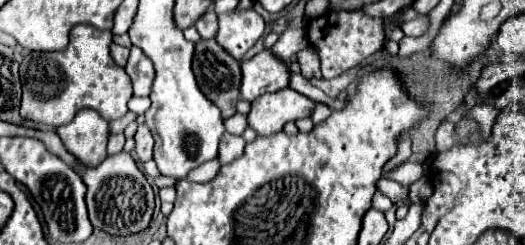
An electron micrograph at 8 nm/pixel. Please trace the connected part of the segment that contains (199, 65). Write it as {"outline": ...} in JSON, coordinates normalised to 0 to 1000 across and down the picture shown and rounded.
{"outline":[[[408,159],[377,167],[366,249],[366,290],[381,371],[423,453],[434,486],[450,461],[457,388],[457,265]]]}

